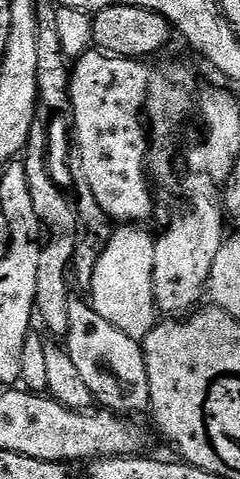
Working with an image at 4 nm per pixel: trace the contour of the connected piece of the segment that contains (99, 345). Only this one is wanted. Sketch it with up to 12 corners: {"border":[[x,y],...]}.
{"border":[[68,302],[65,348],[96,401],[150,407],[142,343]]}

